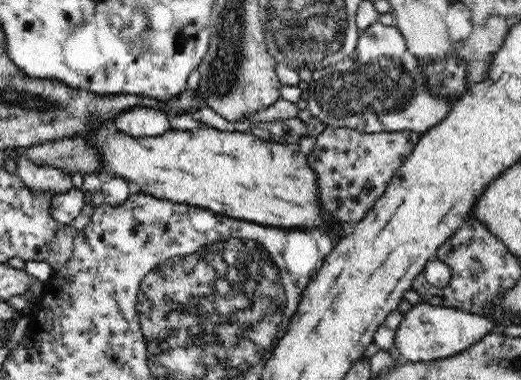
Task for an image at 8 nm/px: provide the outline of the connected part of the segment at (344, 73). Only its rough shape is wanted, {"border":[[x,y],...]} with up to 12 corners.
{"border":[[394,24],[317,68],[327,126],[424,133],[464,96],[436,97]]}

